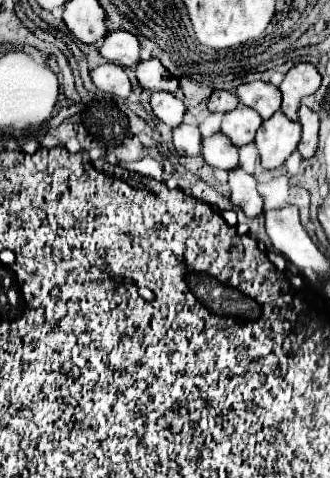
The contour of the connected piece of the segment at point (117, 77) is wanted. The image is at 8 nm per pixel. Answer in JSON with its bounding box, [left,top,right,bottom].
[91,63,131,99]

